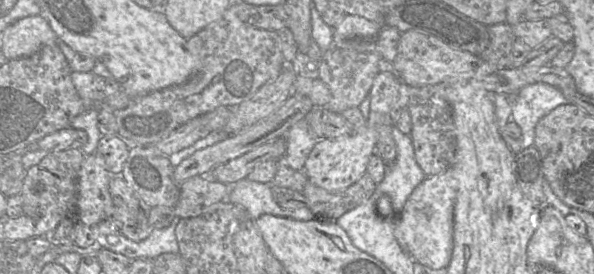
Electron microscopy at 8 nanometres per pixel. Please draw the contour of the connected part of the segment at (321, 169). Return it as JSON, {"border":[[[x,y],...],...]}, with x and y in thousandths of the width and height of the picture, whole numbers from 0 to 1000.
{"border":[[[618,453],[613,482],[594,482],[586,496],[564,507],[534,507],[508,624],[519,661],[545,693],[579,693],[616,631],[621,580],[631,558],[633,515],[633,474],[620,467]]]}

